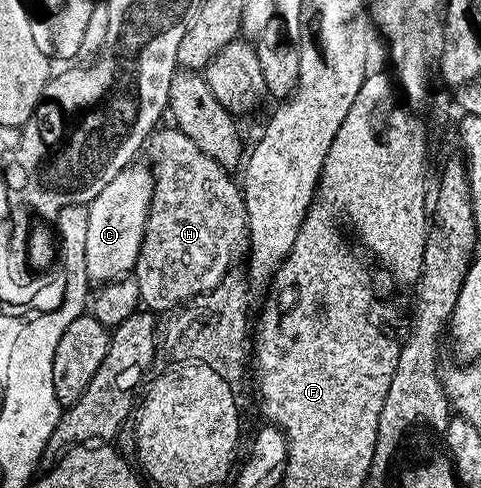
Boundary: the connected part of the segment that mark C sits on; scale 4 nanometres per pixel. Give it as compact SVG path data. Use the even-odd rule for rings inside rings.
M131 164L93 202L87 209L87 244L85 245L85 264L90 283L104 284L124 278L137 265L139 248L147 216L150 198L153 195L153 174L148 165Z

